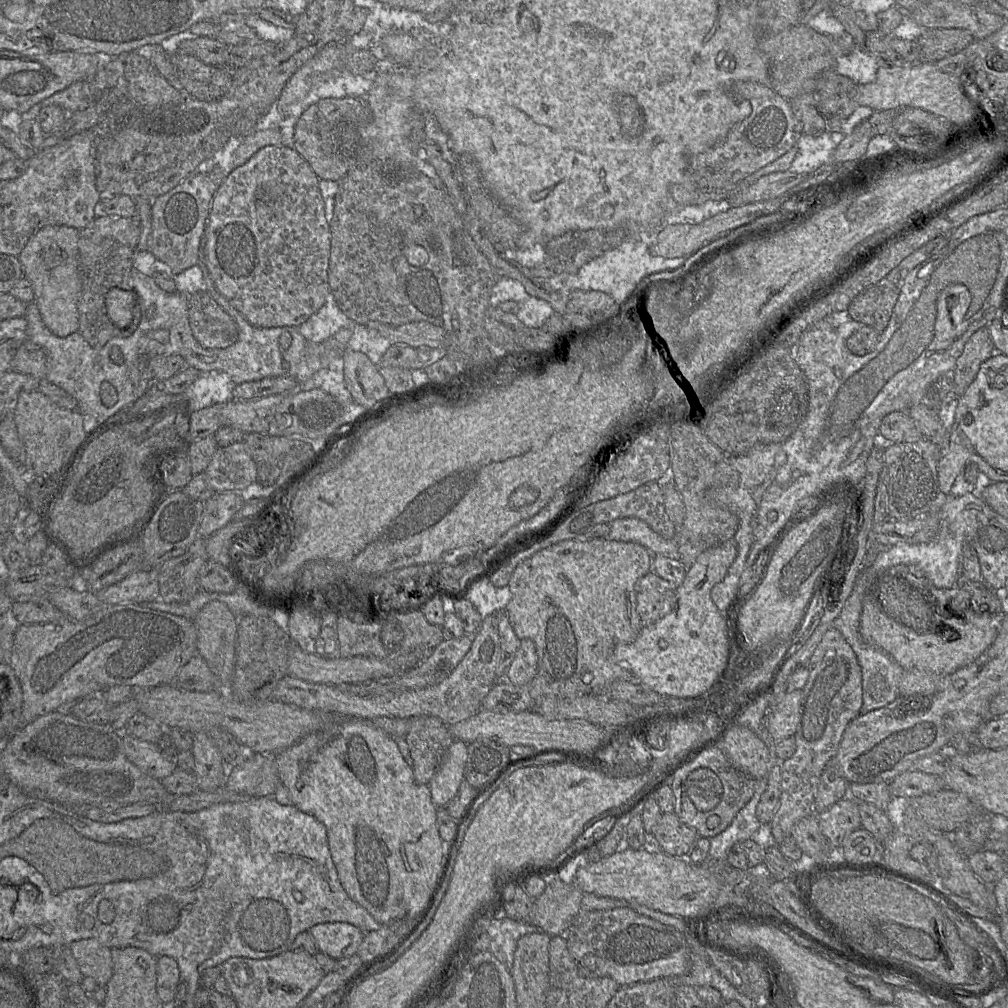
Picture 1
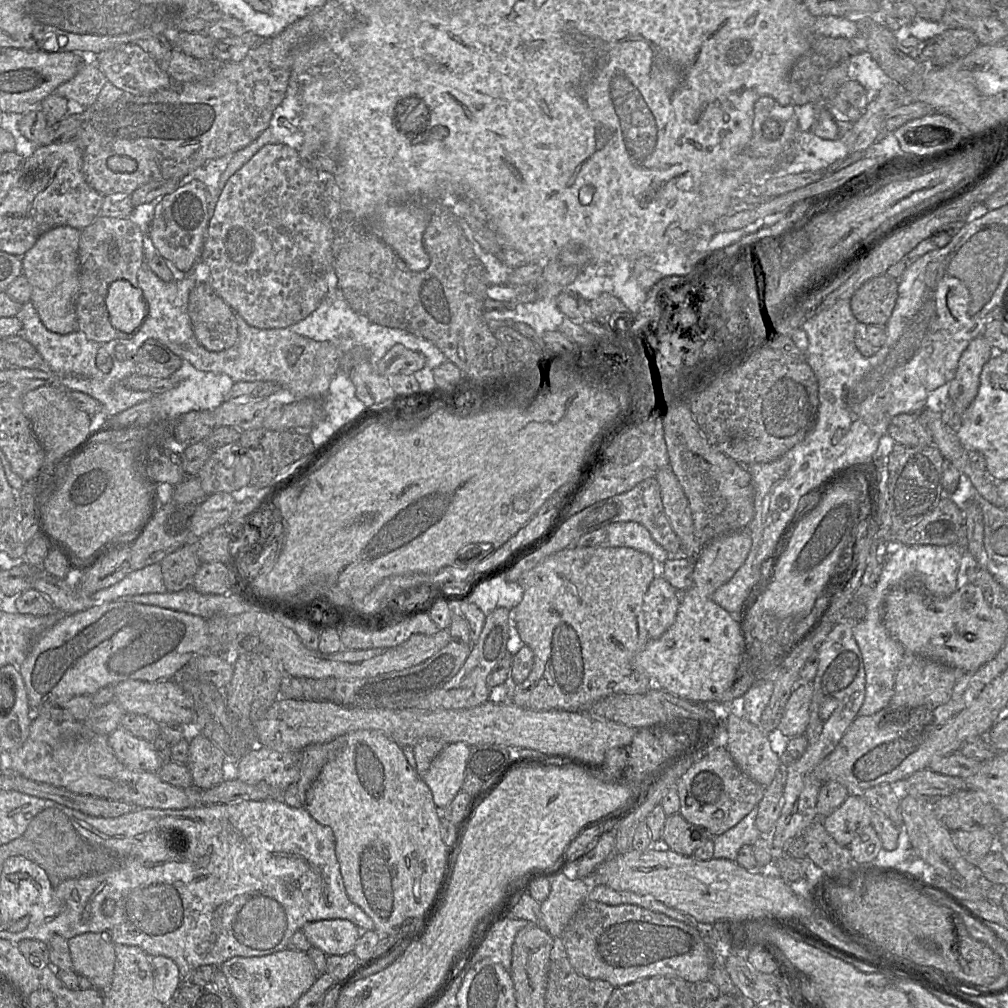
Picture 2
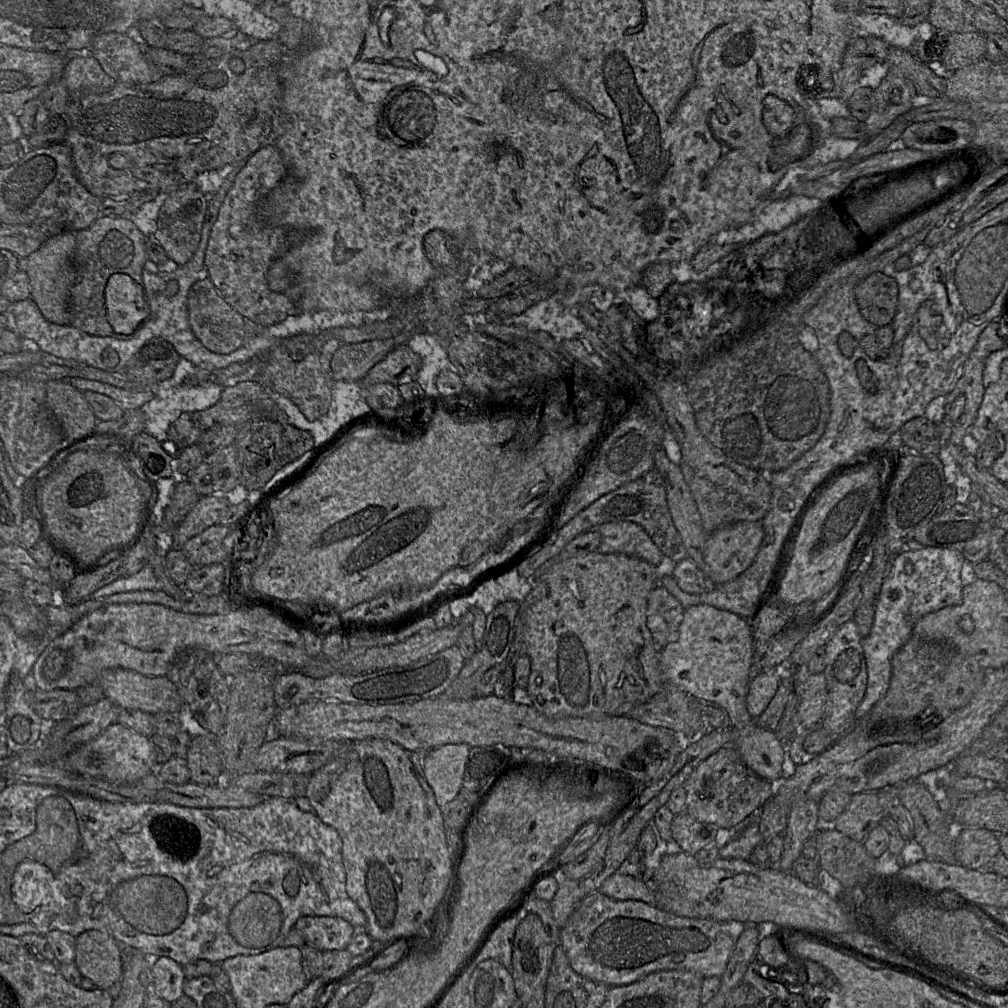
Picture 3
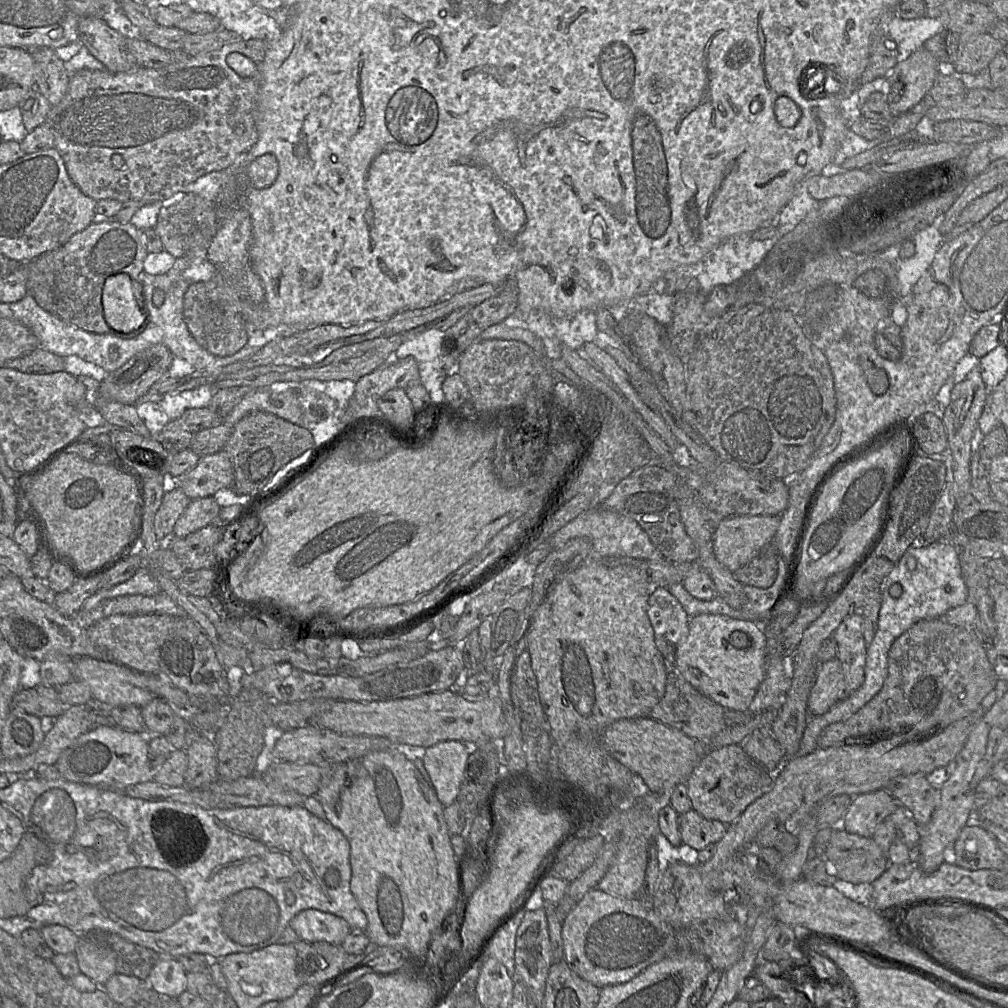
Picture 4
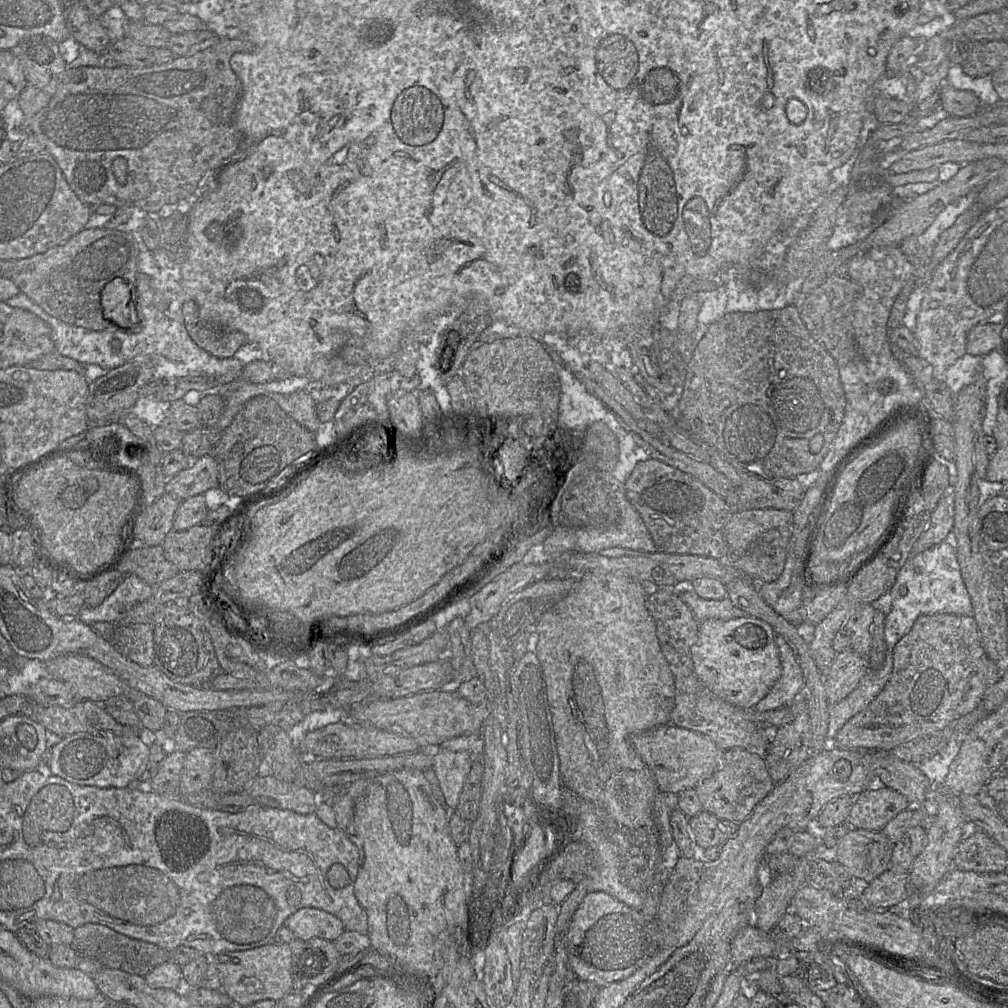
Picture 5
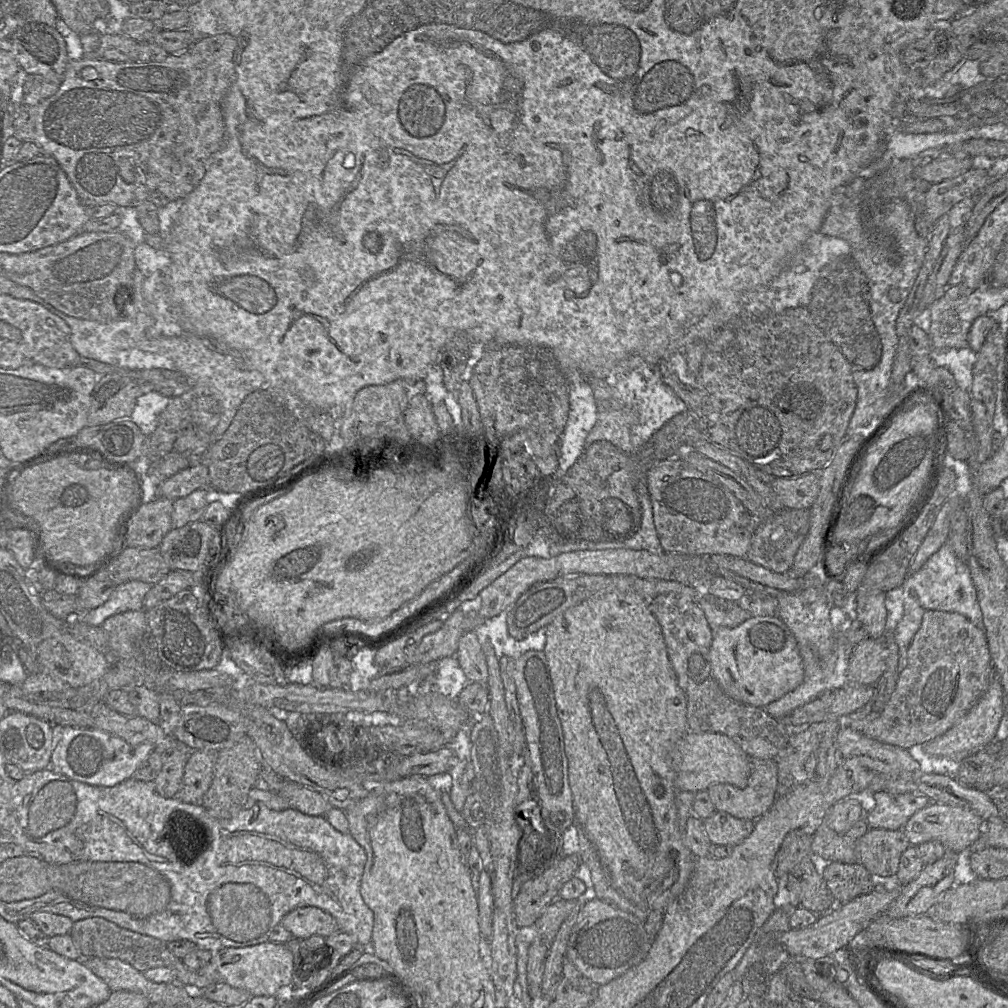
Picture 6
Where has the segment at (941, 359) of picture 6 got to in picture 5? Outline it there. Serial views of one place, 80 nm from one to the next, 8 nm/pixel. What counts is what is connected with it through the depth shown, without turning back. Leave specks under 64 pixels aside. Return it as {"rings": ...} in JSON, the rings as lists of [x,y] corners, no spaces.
{"rings":[[[966,353],[946,369],[944,381],[953,394],[979,379],[981,360],[978,355]]]}

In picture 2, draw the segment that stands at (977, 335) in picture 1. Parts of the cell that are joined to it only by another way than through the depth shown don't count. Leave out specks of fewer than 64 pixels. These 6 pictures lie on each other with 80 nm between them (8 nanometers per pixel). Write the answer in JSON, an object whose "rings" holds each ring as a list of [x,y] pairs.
{"rings":[[[979,335],[972,339],[960,356],[955,375],[949,382],[948,402],[946,408],[941,412],[944,423],[955,432],[961,427],[962,414],[977,395],[980,373],[984,364],[991,358],[990,356],[991,345],[983,335]]]}

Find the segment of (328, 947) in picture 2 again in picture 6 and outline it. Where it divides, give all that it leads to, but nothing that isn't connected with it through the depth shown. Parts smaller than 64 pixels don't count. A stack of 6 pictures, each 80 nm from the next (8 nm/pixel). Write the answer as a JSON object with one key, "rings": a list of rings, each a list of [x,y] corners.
{"rings":[[[312,906],[292,910],[282,918],[280,924],[297,939],[307,939],[313,935],[326,938],[340,931],[331,914]]]}

